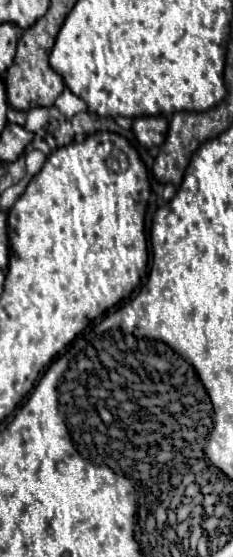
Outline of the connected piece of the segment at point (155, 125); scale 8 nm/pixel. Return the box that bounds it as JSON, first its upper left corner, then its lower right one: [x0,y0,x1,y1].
[133,117,167,147]

